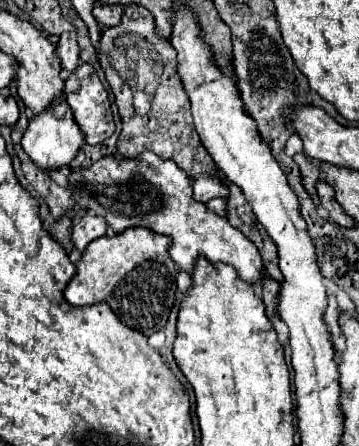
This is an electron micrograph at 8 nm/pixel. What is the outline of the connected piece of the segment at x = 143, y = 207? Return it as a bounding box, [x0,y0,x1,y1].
[69,152,263,286]

